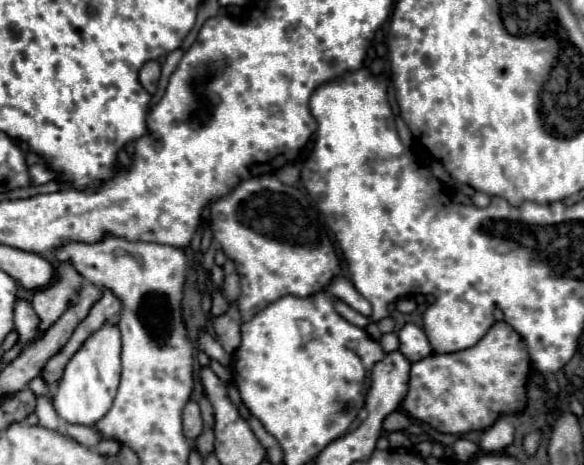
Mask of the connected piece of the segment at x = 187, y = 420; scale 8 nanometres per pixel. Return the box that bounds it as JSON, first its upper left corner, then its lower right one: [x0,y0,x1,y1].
[183,400,203,440]

